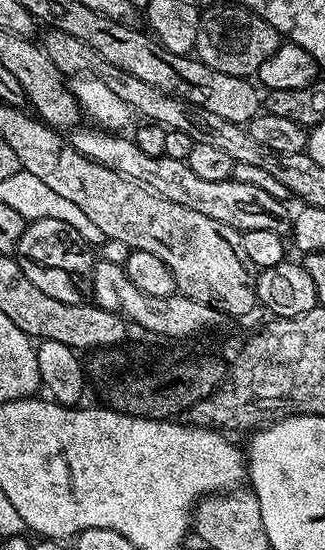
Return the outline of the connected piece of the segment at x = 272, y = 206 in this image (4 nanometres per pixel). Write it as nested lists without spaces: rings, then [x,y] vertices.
[[[78,125],[68,132],[69,144],[74,149],[83,153],[83,157],[99,165],[107,165],[107,169],[115,169],[115,173],[134,179],[136,183],[141,183],[167,201],[175,201],[175,205],[195,209],[195,213],[204,213],[214,221],[223,221],[223,225],[231,225],[240,232],[247,229],[271,229],[285,233],[290,230],[291,211],[285,208],[286,204],[271,197],[257,185],[247,185],[231,177],[223,181],[203,181],[203,177],[191,173],[188,162],[184,159],[172,159],[166,155],[151,157],[150,154],[143,153],[143,149],[139,149],[139,145],[135,145],[131,137],[85,126]]]

